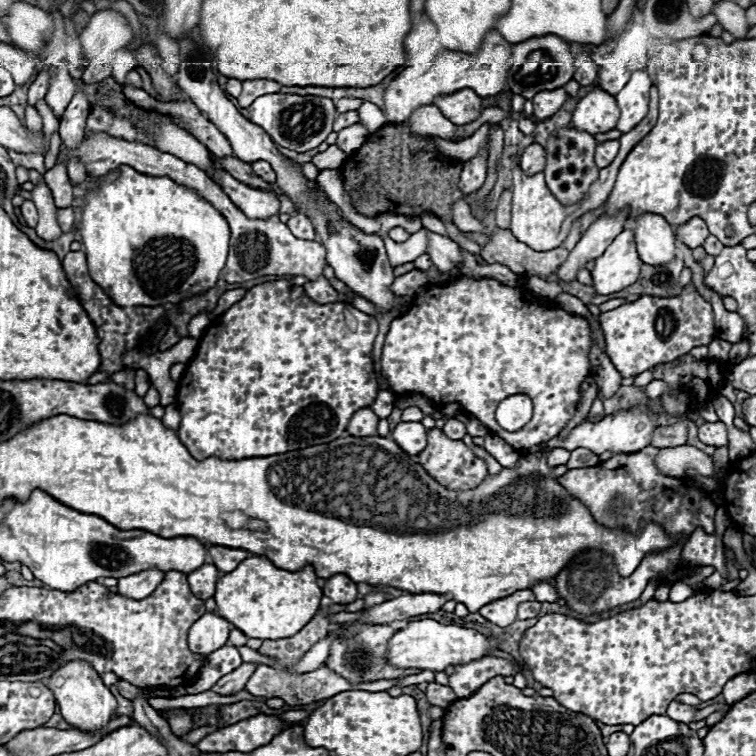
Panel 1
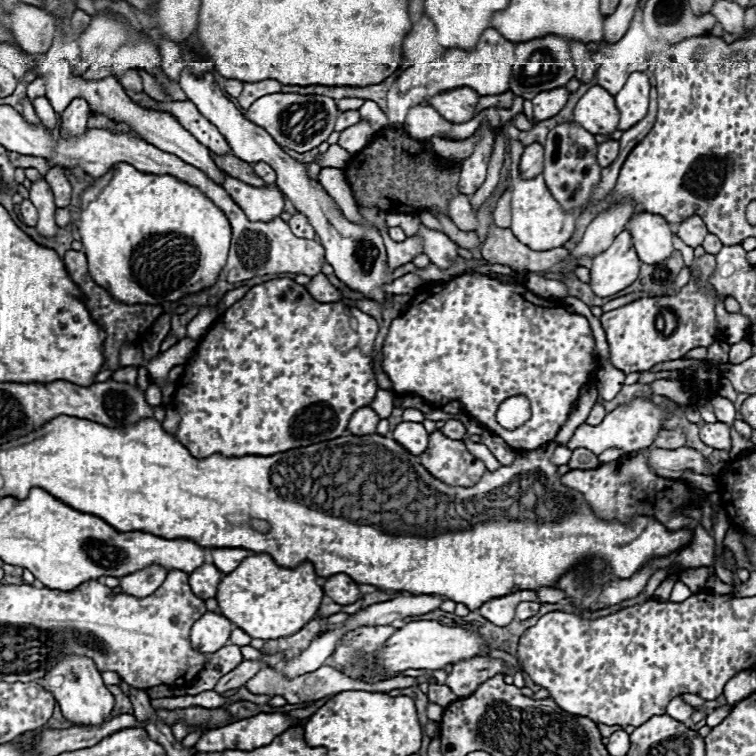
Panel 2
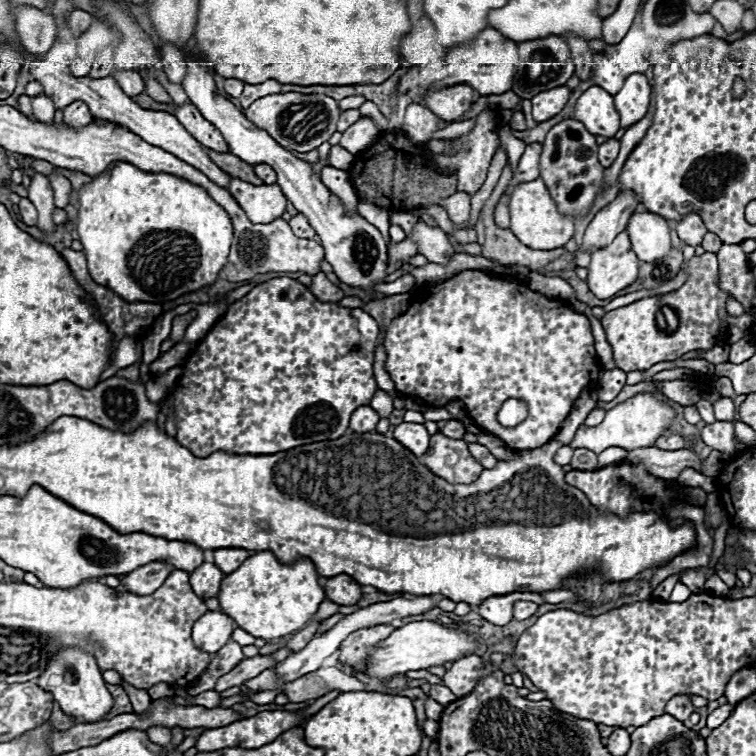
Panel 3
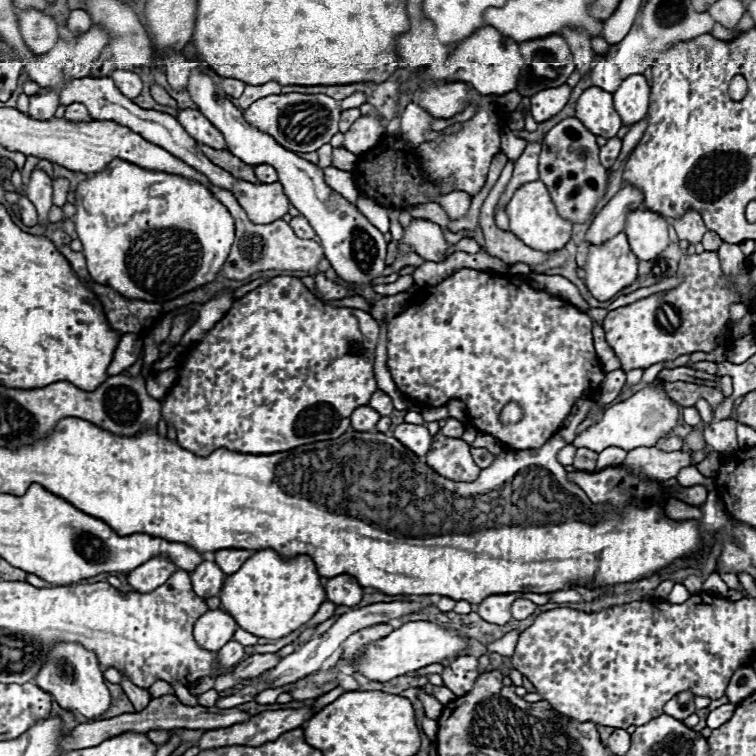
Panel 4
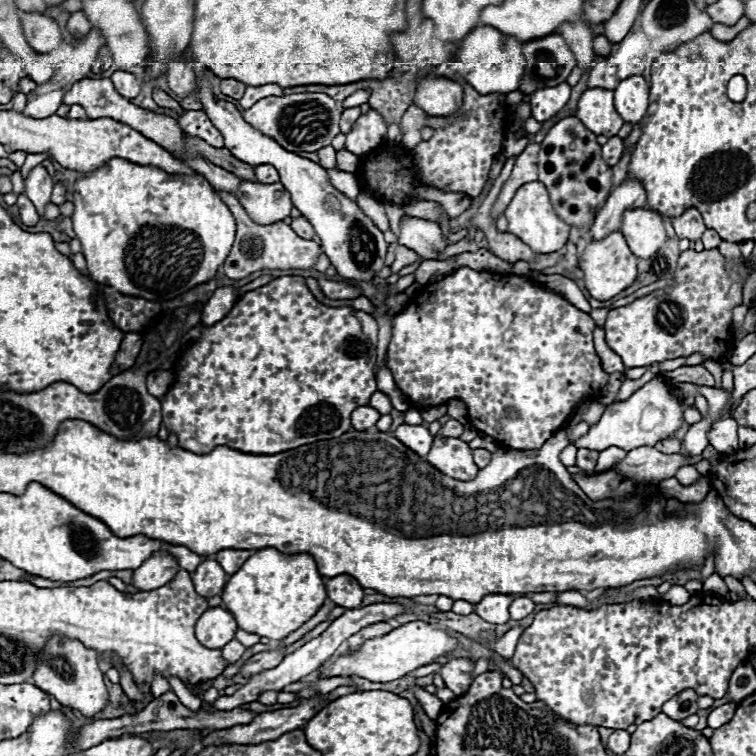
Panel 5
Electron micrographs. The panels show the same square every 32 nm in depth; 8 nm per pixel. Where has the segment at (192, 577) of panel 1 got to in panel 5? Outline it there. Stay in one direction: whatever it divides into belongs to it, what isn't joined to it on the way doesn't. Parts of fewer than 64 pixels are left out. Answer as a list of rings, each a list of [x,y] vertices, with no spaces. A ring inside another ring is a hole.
[[[204,560],[192,574],[196,592],[206,598],[218,596],[224,590],[226,580],[228,580],[228,574],[222,570],[222,566],[216,560]]]

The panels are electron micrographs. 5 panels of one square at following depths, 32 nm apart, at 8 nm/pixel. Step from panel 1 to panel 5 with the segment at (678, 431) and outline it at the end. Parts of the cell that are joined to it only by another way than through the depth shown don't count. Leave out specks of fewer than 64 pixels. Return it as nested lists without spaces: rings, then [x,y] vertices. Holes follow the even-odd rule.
[[[668,438],[668,440],[658,442],[654,448],[662,454],[678,454],[680,452],[680,442],[676,438]]]

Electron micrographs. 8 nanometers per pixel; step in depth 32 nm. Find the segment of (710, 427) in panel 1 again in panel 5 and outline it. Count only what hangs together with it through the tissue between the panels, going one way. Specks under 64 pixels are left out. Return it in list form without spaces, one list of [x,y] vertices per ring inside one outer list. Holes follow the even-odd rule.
[[[722,418],[712,424],[708,432],[708,442],[718,448],[718,452],[736,452],[738,446],[738,424],[732,418]]]

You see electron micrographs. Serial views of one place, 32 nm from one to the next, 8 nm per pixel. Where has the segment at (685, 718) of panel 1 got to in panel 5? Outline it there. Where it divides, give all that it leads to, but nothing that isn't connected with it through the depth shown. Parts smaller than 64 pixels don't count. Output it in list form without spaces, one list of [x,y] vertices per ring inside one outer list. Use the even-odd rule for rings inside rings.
[[[688,688],[688,690],[682,690],[680,694],[676,694],[674,698],[670,698],[664,706],[662,706],[662,712],[674,720],[682,720],[690,714],[696,714],[698,712],[698,694],[696,690]]]

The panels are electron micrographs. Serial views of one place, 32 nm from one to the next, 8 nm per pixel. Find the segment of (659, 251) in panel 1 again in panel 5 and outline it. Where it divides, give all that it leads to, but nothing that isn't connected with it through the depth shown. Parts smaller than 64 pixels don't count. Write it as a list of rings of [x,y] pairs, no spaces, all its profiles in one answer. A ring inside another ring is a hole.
[[[634,208],[622,216],[620,232],[624,234],[630,250],[638,258],[650,258],[666,242],[666,230],[662,216],[654,210]]]

